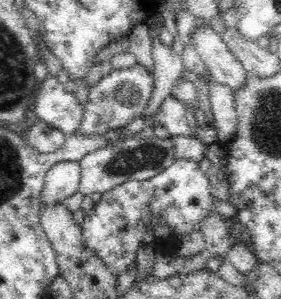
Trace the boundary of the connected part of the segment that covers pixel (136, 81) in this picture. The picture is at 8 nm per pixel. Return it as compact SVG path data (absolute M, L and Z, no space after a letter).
M138 62L128 69L113 70L89 89L84 117L74 135L105 135L106 131L118 129L136 118L142 118L142 113L144 113L154 89L153 73Z

